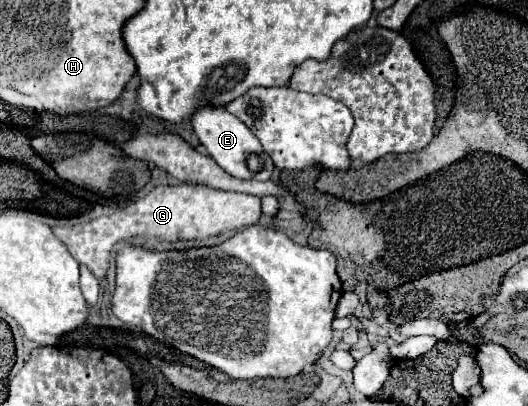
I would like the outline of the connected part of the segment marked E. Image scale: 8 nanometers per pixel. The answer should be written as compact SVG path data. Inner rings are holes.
M199 108L199 112L195 112L195 116L191 116L191 124L193 124L193 132L199 138L199 142L207 148L211 158L227 174L231 174L235 178L243 178L243 180L269 180L271 178L271 174L273 174L271 158L265 154L257 136L253 132L249 132L249 128L237 116L231 116L227 112L227 108ZM251 154L259 154L263 158L263 170L261 172L251 172L247 168L247 158Z

